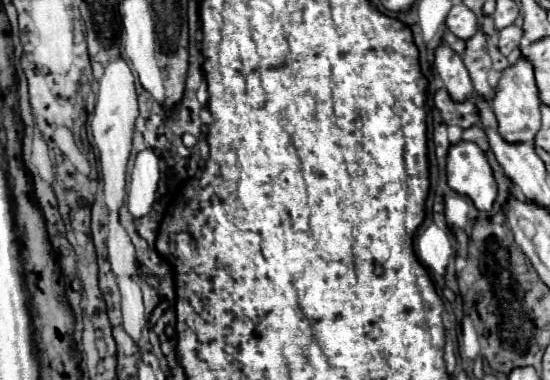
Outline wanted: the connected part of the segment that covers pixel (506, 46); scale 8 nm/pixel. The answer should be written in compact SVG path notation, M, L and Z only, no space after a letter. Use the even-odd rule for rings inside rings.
M510 25L510 27L500 31L498 49L508 57L512 51L516 51L520 47L520 39L522 39L522 29L516 25Z

